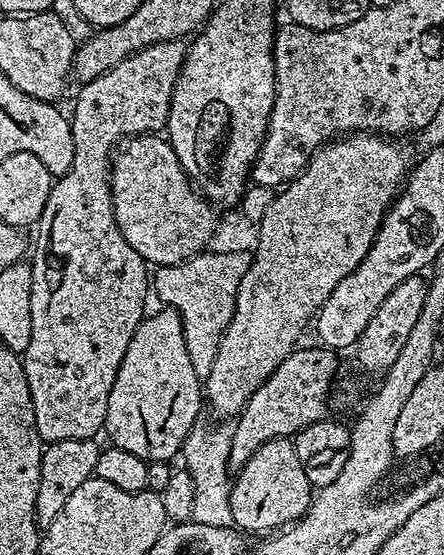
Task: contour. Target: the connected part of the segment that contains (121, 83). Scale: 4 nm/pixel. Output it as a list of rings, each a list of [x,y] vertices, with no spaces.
[[[183,40],[163,41],[154,43],[145,49],[139,49],[131,53],[122,63],[110,67],[102,75],[98,75],[92,81],[83,82],[79,86],[80,94],[76,97],[76,106],[70,112],[72,123],[72,134],[74,135],[74,161],[70,163],[70,171],[66,171],[55,178],[50,199],[46,199],[46,207],[42,211],[39,221],[34,226],[36,232],[36,246],[30,249],[30,264],[32,266],[32,286],[30,287],[30,347],[22,354],[24,362],[24,374],[30,391],[30,399],[34,407],[34,423],[36,424],[36,435],[41,442],[51,443],[54,441],[65,441],[66,439],[82,439],[83,441],[95,438],[96,432],[104,429],[104,416],[110,399],[110,391],[114,387],[114,379],[118,375],[118,367],[126,355],[126,347],[130,347],[130,339],[134,339],[134,331],[140,326],[146,316],[144,300],[150,297],[150,265],[144,260],[130,243],[122,235],[120,228],[116,226],[116,216],[112,210],[112,187],[110,184],[110,170],[112,159],[118,146],[129,135],[142,133],[159,134],[167,126],[168,112],[170,111],[170,99],[174,91],[174,83],[180,74],[180,68],[184,62],[186,45]]]

